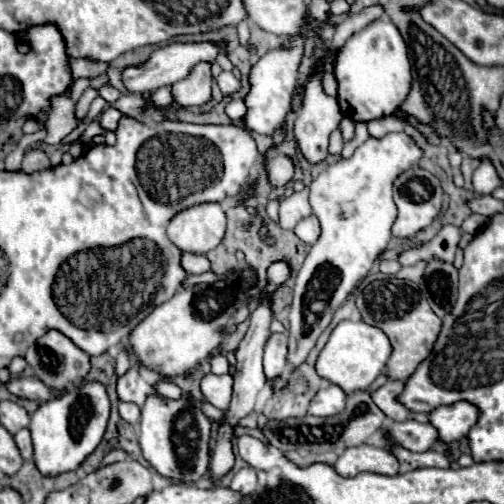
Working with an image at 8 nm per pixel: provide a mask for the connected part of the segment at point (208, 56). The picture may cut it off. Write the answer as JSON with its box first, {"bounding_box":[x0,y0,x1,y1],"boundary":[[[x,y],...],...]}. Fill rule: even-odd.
{"bounding_box":[122,42,224,94],"boundary":[[[202,42],[202,44],[168,44],[162,48],[156,48],[146,62],[138,64],[138,66],[126,66],[122,70],[122,82],[128,88],[128,92],[132,94],[146,94],[146,92],[154,92],[166,84],[174,84],[182,78],[186,78],[192,70],[192,66],[196,66],[198,62],[214,62],[216,56],[224,52],[224,46],[220,44],[210,44],[210,42]]]}

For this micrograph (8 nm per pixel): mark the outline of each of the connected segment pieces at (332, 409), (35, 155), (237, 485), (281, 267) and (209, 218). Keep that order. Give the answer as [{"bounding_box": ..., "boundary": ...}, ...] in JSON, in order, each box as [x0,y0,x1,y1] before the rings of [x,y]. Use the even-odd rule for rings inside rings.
[{"bounding_box":[308,384,346,416],"boundary":[[[330,384],[328,388],[322,388],[312,398],[308,414],[312,414],[312,416],[336,416],[336,412],[344,410],[344,400],[346,400],[346,392],[340,386]]]},{"bounding_box":[22,150,50,172],"boundary":[[[28,150],[24,154],[22,160],[22,170],[24,172],[38,172],[38,170],[46,170],[50,166],[48,156],[42,150]]]},{"bounding_box":[230,466,258,496],"boundary":[[[246,466],[240,472],[236,472],[236,476],[234,476],[234,480],[232,480],[230,486],[232,486],[232,490],[242,492],[244,496],[250,496],[256,490],[256,484],[258,484],[256,470],[250,468],[250,466]]]},{"bounding_box":[266,260,290,292],"boundary":[[[280,260],[276,264],[272,264],[268,268],[268,286],[266,286],[266,292],[272,292],[276,290],[280,284],[284,284],[290,276],[290,266],[286,260]]]},{"bounding_box":[168,204,226,254],"boundary":[[[196,204],[176,214],[168,224],[168,238],[172,240],[172,244],[176,244],[182,252],[192,254],[206,254],[212,248],[216,248],[222,242],[224,232],[226,232],[226,214],[220,204]]]}]

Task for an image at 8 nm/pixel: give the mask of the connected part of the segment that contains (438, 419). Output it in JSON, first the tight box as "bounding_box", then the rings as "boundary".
{"bounding_box":[430,400,480,444],"boundary":[[[460,400],[452,406],[440,406],[434,412],[430,412],[430,422],[436,426],[440,440],[450,444],[454,440],[464,438],[470,432],[470,428],[476,424],[478,416],[480,410],[474,404]]]}

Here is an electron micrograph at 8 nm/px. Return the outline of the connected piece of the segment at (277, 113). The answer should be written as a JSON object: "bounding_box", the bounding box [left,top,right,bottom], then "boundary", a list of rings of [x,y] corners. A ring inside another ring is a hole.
{"bounding_box":[242,36,304,134],"boundary":[[[296,36],[290,38],[290,48],[280,48],[280,50],[272,50],[266,56],[262,56],[250,70],[248,74],[248,82],[250,82],[250,90],[244,98],[246,104],[246,116],[242,118],[244,126],[252,132],[258,134],[272,134],[282,120],[286,118],[286,114],[290,112],[290,102],[292,102],[292,92],[298,84],[298,64],[304,52],[304,38]]]}

